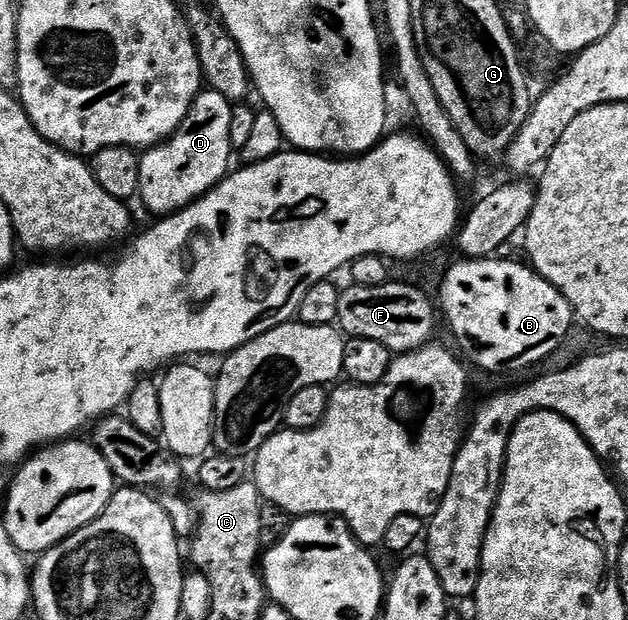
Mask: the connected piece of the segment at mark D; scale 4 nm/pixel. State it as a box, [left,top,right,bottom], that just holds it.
[138,90,234,217]

